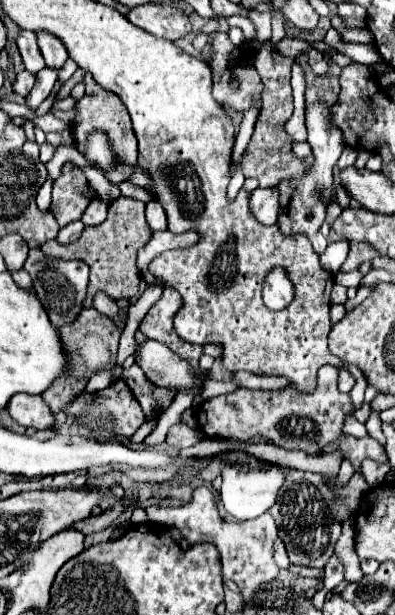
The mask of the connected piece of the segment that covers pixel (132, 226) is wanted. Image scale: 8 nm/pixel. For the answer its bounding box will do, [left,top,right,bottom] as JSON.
[40,196,152,308]

